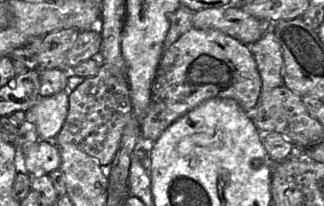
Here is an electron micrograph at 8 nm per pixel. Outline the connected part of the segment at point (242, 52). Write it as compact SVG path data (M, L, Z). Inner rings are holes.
M192 27L163 53L147 114L141 122L143 140L151 147L173 122L212 98L233 99L250 114L259 102L261 88L249 46L219 30Z

